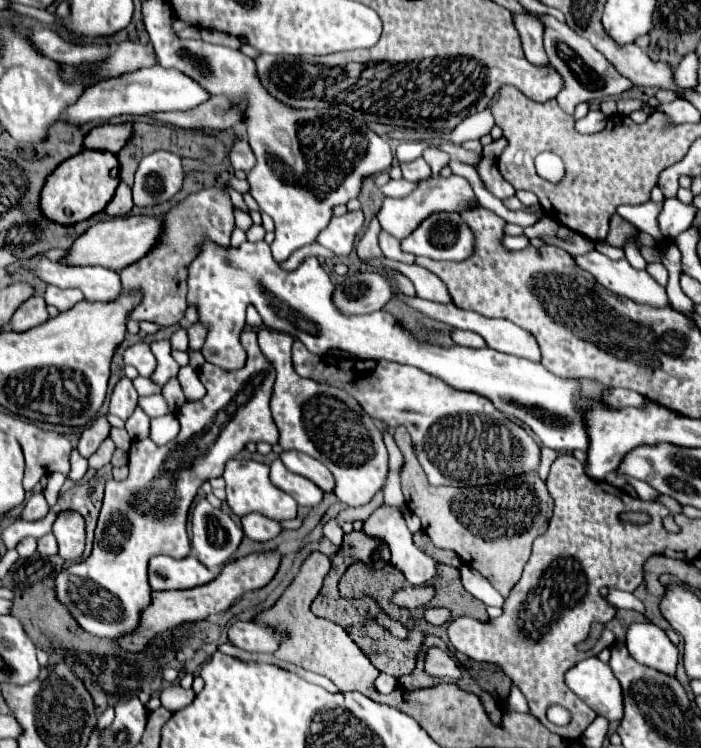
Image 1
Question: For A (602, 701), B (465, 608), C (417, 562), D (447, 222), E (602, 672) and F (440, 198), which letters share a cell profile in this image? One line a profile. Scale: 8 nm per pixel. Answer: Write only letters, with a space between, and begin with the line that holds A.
A E
B
C
D
F

